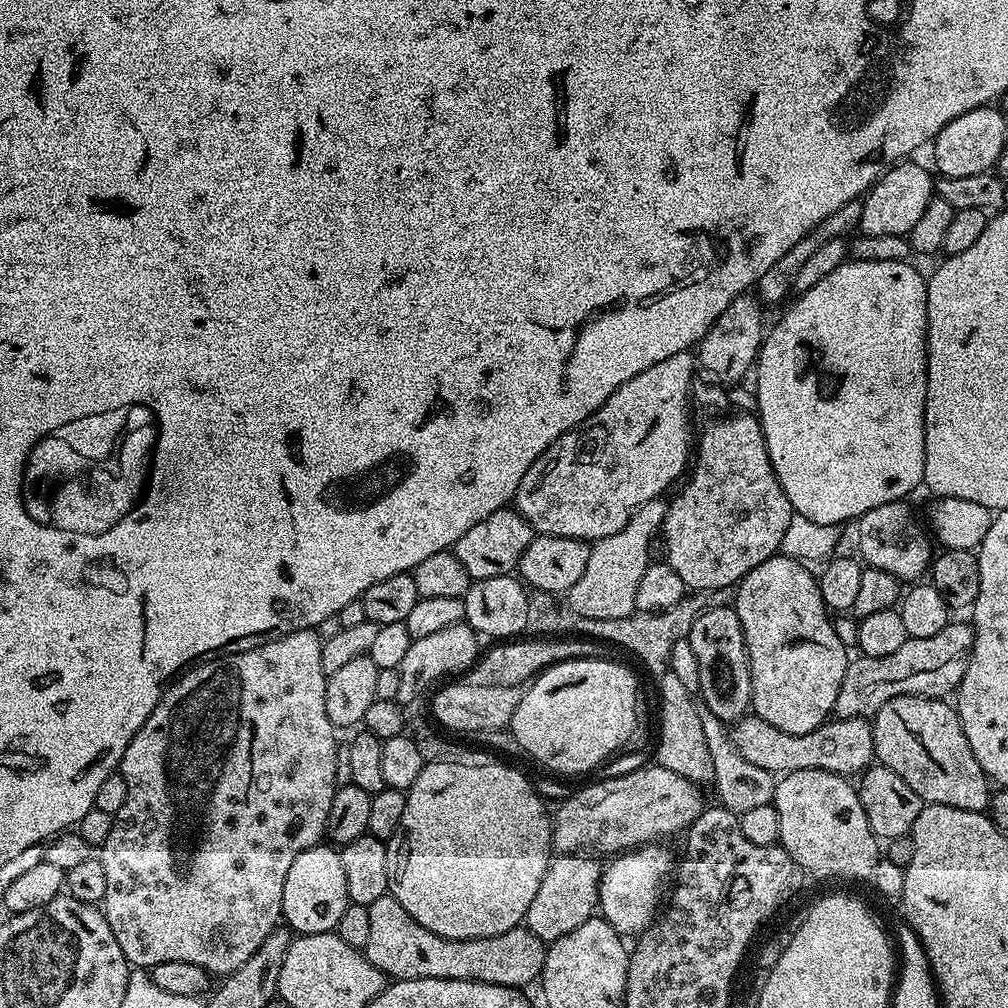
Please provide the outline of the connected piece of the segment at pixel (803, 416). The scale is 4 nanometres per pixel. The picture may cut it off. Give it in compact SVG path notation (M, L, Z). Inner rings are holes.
M849 259L847 262L838 265L830 273L826 274L826 278L822 278L822 282L818 282L818 286L810 286L810 290L799 293L791 303L783 309L784 317L776 324L776 329L769 331L764 337L764 343L760 346L760 354L754 365L754 377L756 376L756 408L760 428L764 431L764 441L766 442L766 450L770 454L770 462L774 466L774 474L778 478L778 482L782 486L782 490L786 494L786 498L792 503L792 510L795 515L810 518L810 522L822 522L823 524L835 524L844 526L847 520L851 522L859 521L860 517L865 516L870 510L874 510L878 506L886 506L895 500L903 501L908 495L924 484L924 411L926 410L926 386L928 385L928 350L926 341L928 338L928 315L926 314L926 302L928 301L928 285L925 277L920 277L918 269L908 260L899 260L898 262L878 262L877 260L854 260Z

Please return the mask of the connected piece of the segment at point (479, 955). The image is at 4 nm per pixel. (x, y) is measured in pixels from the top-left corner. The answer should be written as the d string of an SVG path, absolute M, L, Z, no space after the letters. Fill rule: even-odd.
M390 894L378 898L378 902L368 905L370 914L370 935L366 938L366 946L362 949L365 958L371 962L385 977L393 981L417 980L418 978L446 978L447 980L473 980L483 984L497 984L517 990L527 989L527 984L535 985L540 978L544 965L545 941L539 940L527 926L511 928L506 934L498 934L490 938L477 940L447 940L414 922L406 910L402 910L402 902L398 902Z

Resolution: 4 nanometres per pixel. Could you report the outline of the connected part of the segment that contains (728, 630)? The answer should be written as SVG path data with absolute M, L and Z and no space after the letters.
M735 607L715 608L706 614L702 614L698 618L698 622L694 622L687 640L690 642L690 646L694 646L694 654L698 657L699 699L704 699L705 706L720 720L735 722L744 719L752 706L752 679L750 678L746 642Z

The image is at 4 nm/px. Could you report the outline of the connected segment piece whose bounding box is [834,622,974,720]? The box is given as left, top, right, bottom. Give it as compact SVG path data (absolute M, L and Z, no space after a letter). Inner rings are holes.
M949 622L942 630L938 630L938 634L934 634L934 638L910 638L895 654L890 654L886 658L860 656L853 659L849 663L842 686L838 690L834 709L835 715L841 720L872 718L886 702L890 702L899 696L944 698L955 693L966 674L966 666L972 653L973 642L974 634L972 633L971 623L956 624L956 622Z

